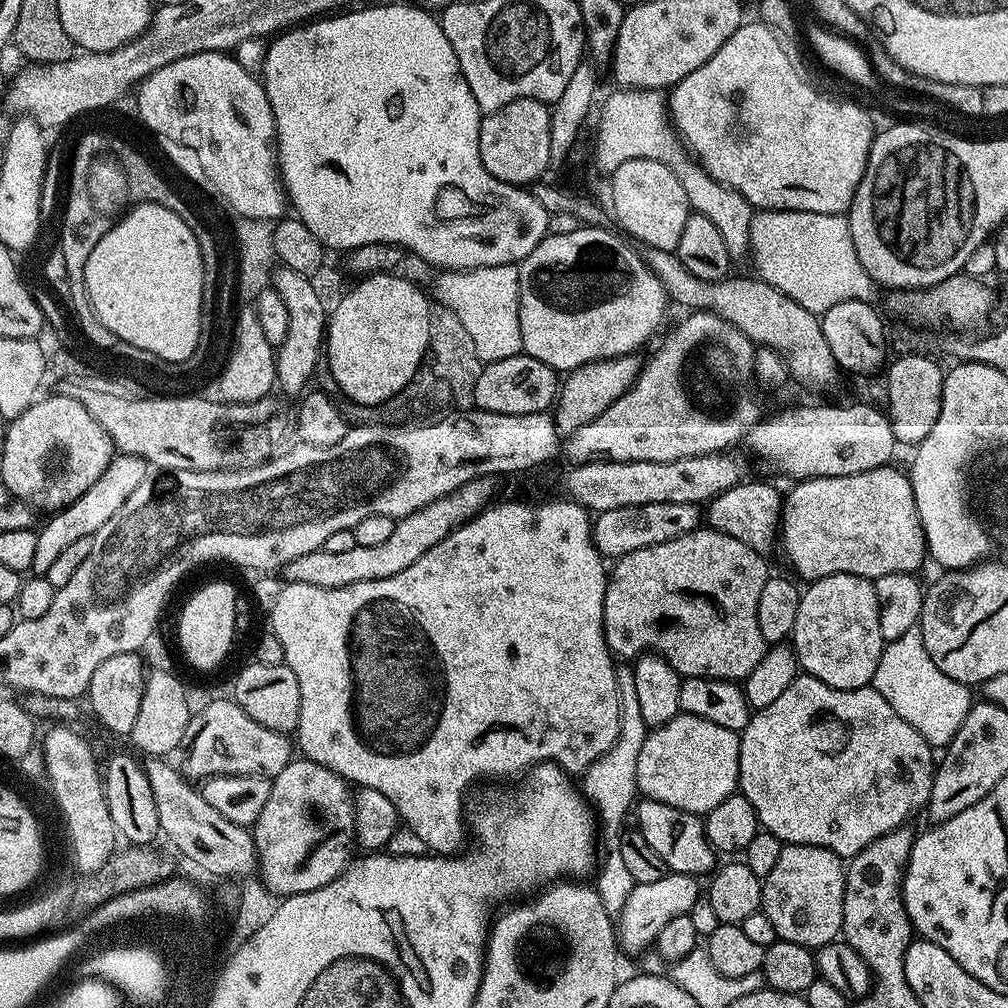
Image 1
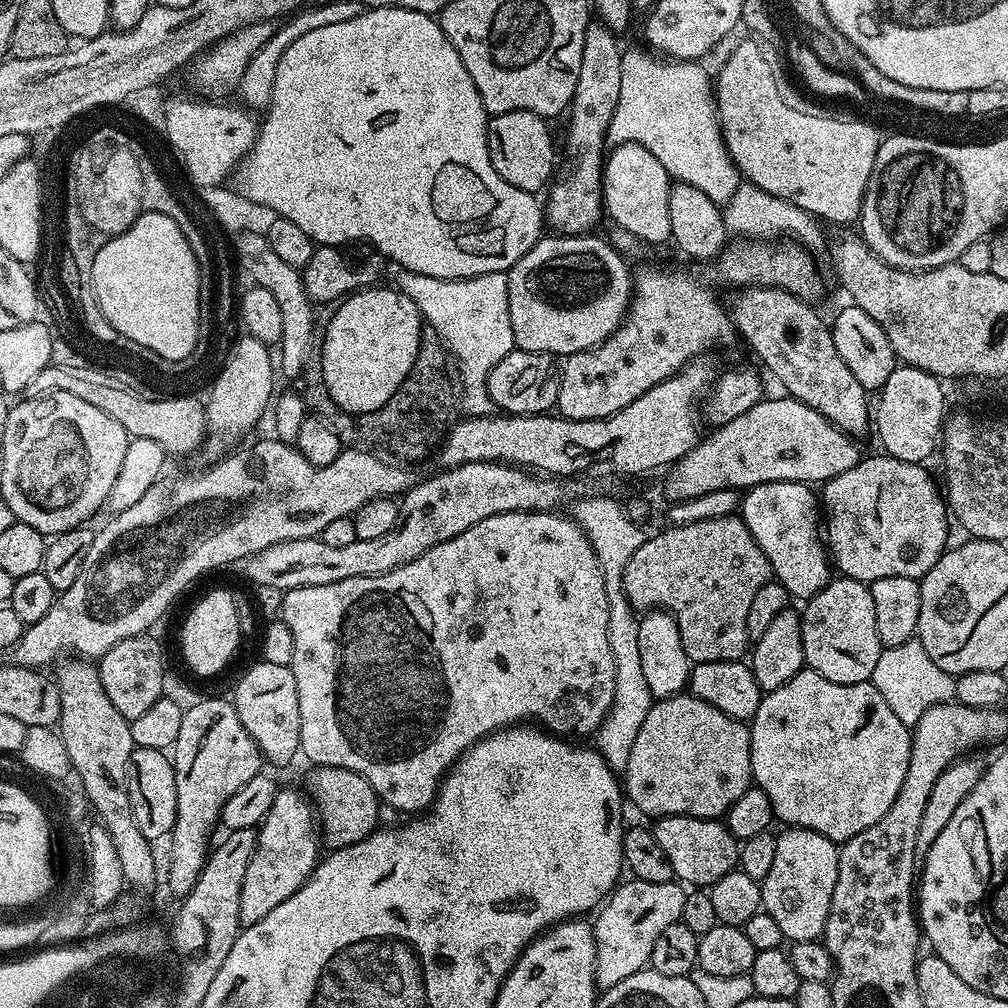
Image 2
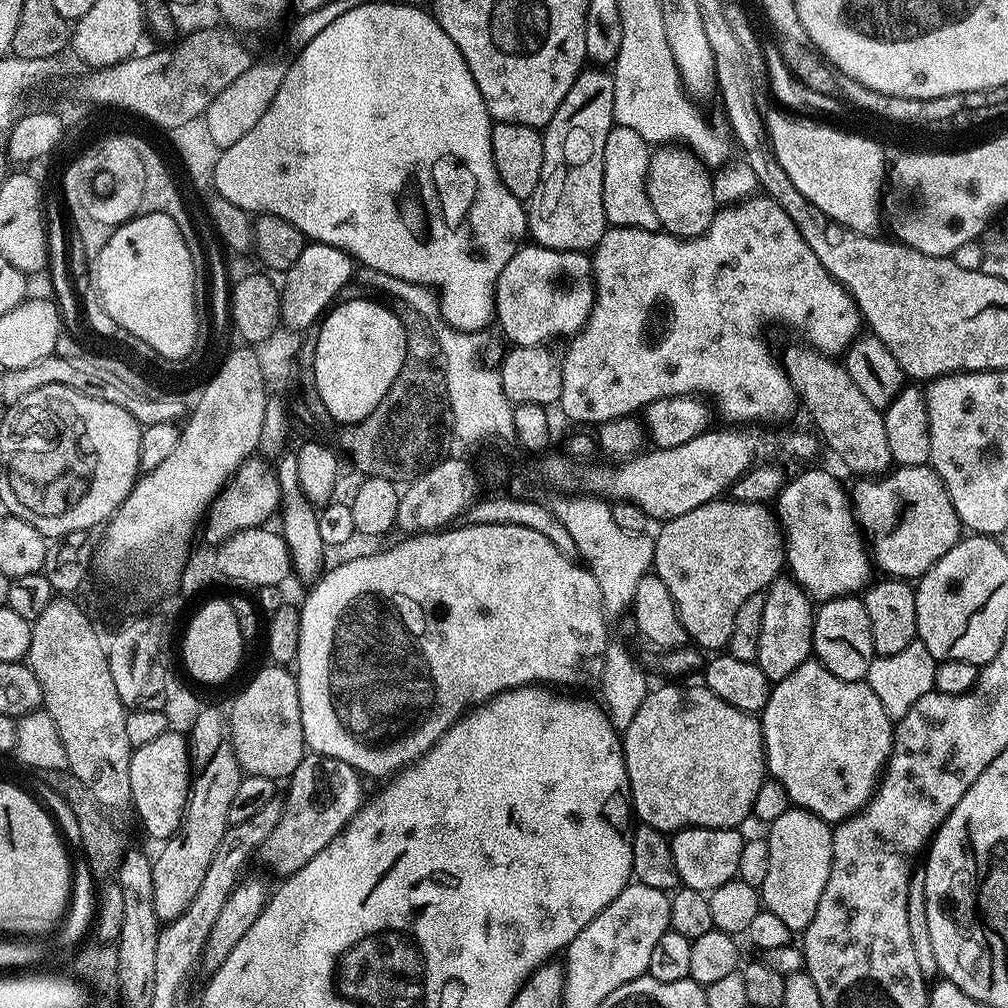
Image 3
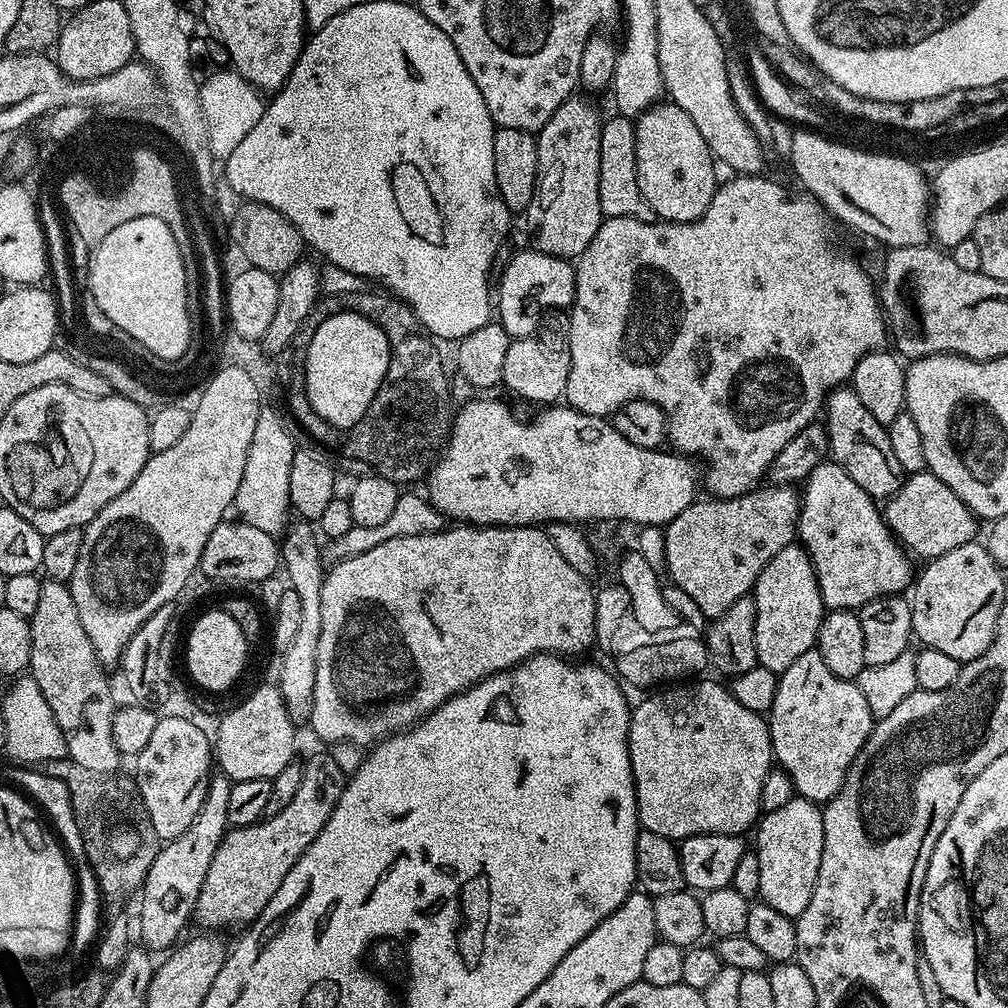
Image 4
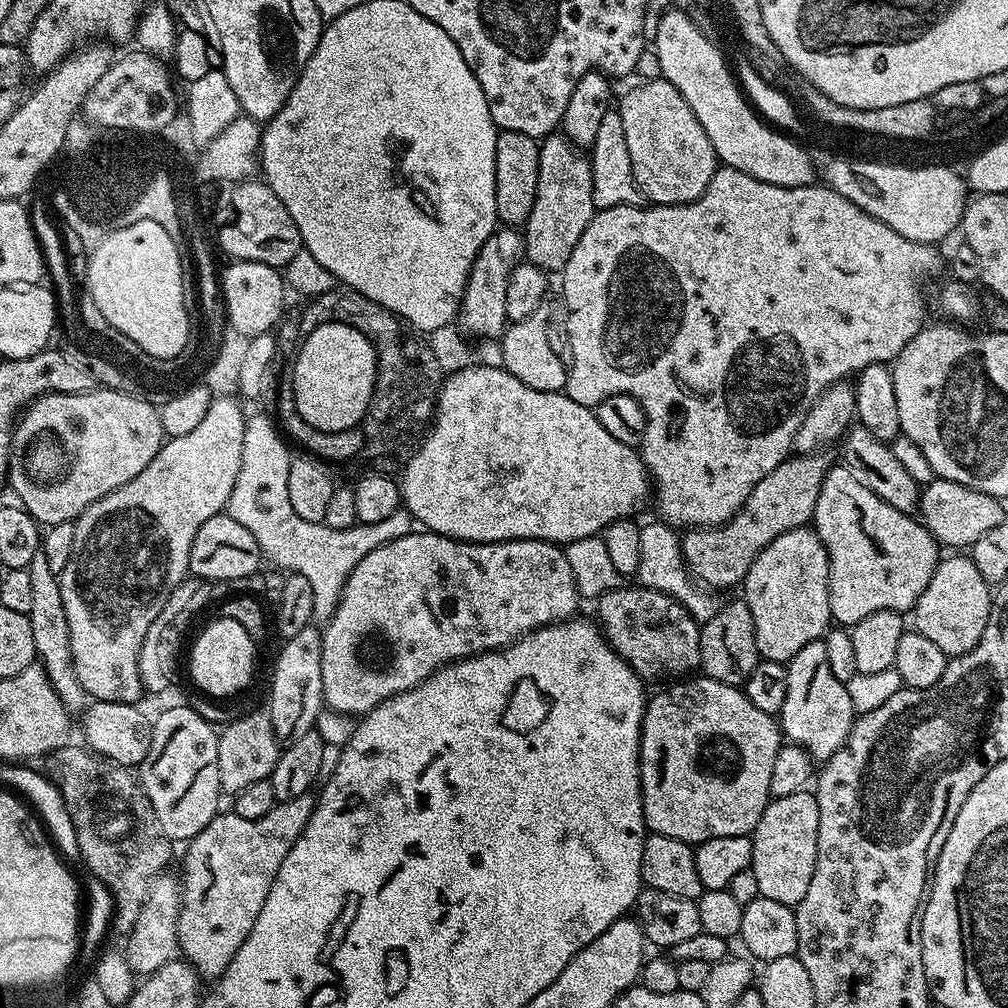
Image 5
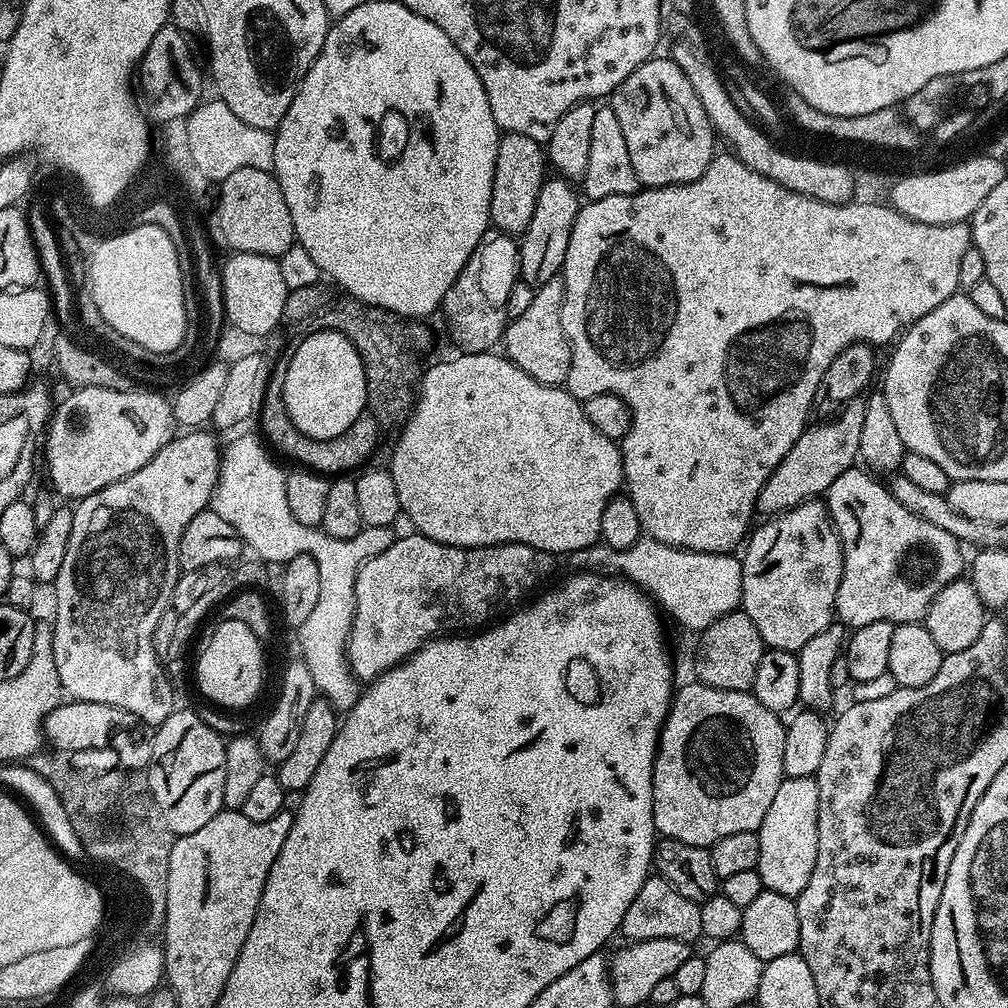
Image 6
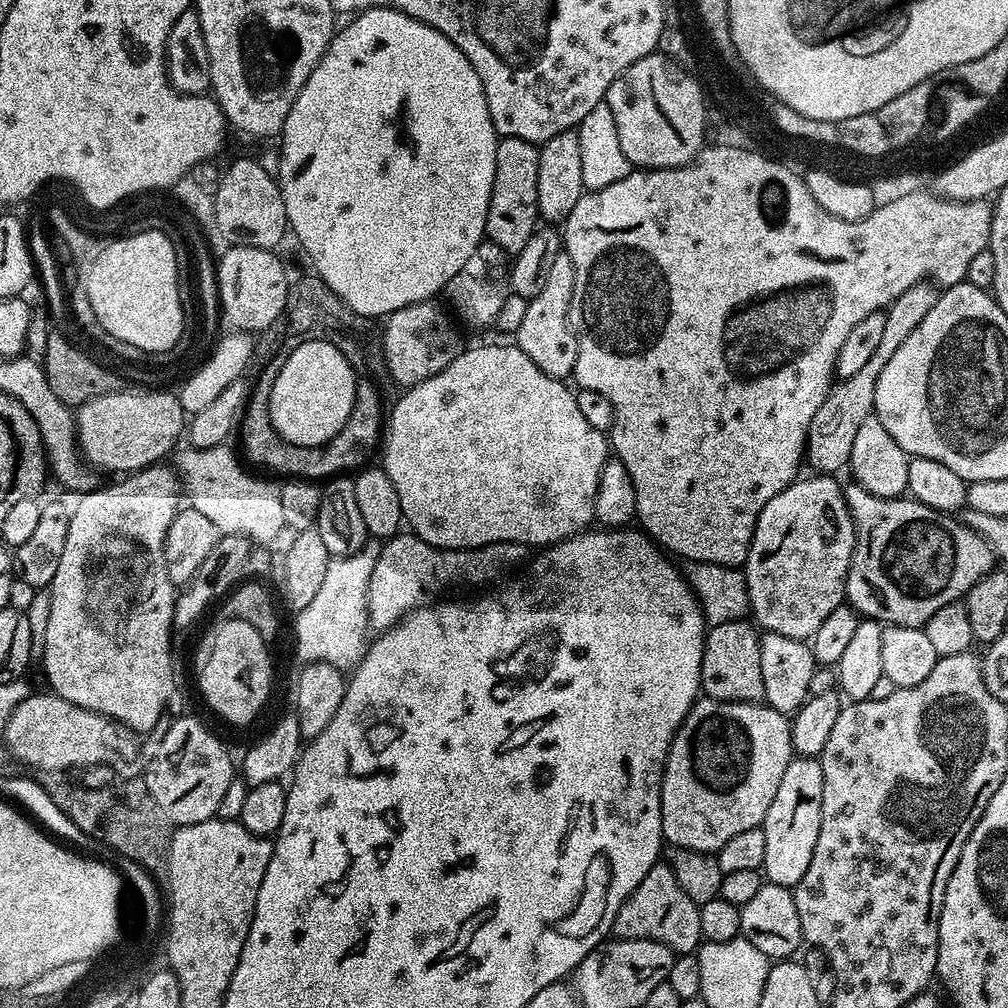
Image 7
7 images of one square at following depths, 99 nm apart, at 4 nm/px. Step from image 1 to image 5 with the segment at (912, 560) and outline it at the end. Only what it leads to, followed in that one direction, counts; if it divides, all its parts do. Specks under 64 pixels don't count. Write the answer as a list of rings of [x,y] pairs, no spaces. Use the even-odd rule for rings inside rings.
[[[933,478],[923,485],[918,516],[937,544],[945,549],[952,548],[948,550],[964,550],[978,538],[982,538],[982,534],[994,530],[994,526],[1005,523],[1004,508],[1005,505],[990,494],[982,494],[958,482]]]

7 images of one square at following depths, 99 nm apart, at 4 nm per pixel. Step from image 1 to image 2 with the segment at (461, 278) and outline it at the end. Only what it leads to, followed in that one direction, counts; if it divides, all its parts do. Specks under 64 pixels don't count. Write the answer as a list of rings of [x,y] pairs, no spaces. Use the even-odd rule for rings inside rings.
[[[398,272],[394,286],[415,301],[422,318],[430,316],[448,342],[464,360],[464,378],[468,386],[466,406],[479,416],[495,413],[496,407],[488,395],[490,370],[515,349],[513,326],[510,323],[509,282],[507,273],[491,272],[470,279],[431,278],[417,272]]]

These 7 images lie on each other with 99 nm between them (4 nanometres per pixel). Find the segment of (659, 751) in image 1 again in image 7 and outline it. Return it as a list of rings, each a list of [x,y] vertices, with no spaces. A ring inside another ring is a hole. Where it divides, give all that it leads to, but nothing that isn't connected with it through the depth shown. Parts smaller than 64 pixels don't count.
[[[697,699],[672,739],[664,767],[660,791],[664,840],[678,848],[715,854],[730,842],[730,838],[742,834],[742,830],[761,827],[770,802],[774,802],[774,794],[778,794],[782,774],[786,774],[786,766],[790,766],[792,759],[792,726],[785,713],[763,702],[747,704]]]

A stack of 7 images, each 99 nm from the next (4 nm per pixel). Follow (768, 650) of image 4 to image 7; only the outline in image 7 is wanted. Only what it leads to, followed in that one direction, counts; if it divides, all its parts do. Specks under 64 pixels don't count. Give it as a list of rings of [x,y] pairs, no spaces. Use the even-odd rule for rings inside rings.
[[[832,474],[806,476],[793,480],[789,488],[774,494],[774,498],[762,506],[762,514],[758,514],[758,522],[754,526],[748,561],[742,565],[742,573],[748,584],[751,619],[764,632],[786,634],[786,638],[802,641],[811,638],[818,626],[822,626],[822,621],[839,604],[845,603],[844,583],[848,581],[848,571],[856,549],[856,531],[842,484]]]

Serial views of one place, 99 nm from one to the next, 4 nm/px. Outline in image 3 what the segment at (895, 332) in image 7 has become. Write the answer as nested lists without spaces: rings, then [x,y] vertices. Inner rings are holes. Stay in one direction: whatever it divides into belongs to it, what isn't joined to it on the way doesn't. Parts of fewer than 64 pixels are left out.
[[[717,498],[686,514],[678,514],[678,518],[663,521],[659,528],[660,533],[654,536],[656,545],[651,571],[663,582],[666,590],[670,590],[687,639],[700,650],[723,649],[732,637],[736,615],[747,605],[744,603],[755,592],[763,593],[785,567],[784,537],[773,509],[768,504]]]

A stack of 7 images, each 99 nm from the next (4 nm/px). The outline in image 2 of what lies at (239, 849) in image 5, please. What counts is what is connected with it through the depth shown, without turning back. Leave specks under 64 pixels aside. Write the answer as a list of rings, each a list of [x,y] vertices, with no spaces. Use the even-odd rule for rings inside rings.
[[[321,764],[307,770],[309,772],[304,776],[302,788],[314,801],[314,808],[318,813],[318,832],[325,849],[345,848],[354,842],[365,840],[369,834],[377,831],[376,819],[380,816],[382,801],[364,776],[338,766]]]

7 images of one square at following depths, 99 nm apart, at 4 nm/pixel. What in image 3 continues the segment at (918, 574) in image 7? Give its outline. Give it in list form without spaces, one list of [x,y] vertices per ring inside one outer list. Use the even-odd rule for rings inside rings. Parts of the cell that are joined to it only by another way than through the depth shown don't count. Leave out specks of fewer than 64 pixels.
[[[816,466],[805,467],[808,469],[801,476],[793,480],[791,477],[785,483],[774,501],[774,508],[784,537],[786,568],[792,571],[789,572],[791,579],[813,601],[823,602],[859,593],[869,583],[870,552],[862,539],[856,515],[852,513],[846,488],[830,473],[812,467]]]

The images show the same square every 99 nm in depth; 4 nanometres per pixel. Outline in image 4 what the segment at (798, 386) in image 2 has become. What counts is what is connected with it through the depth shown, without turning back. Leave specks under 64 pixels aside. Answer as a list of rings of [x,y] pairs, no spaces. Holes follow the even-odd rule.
[[[841,386],[828,393],[822,408],[822,423],[828,430],[828,450],[831,459],[840,464],[842,470],[846,470],[846,474],[854,478],[854,482],[858,482],[858,486],[862,486],[862,490],[866,490],[868,496],[884,502],[899,490],[906,479],[906,473],[902,466],[898,466],[898,457],[890,446],[887,427],[880,424],[878,418],[874,418],[874,414],[866,410],[866,406],[862,406],[862,398],[858,398],[858,394],[853,392],[851,387]]]

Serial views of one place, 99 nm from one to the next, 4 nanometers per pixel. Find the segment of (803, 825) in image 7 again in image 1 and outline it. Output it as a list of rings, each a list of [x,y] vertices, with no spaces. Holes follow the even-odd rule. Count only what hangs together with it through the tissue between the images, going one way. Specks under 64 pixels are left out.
[[[783,845],[774,870],[763,877],[760,899],[766,918],[774,922],[777,937],[813,950],[837,939],[841,935],[845,871],[845,861],[822,846]]]

